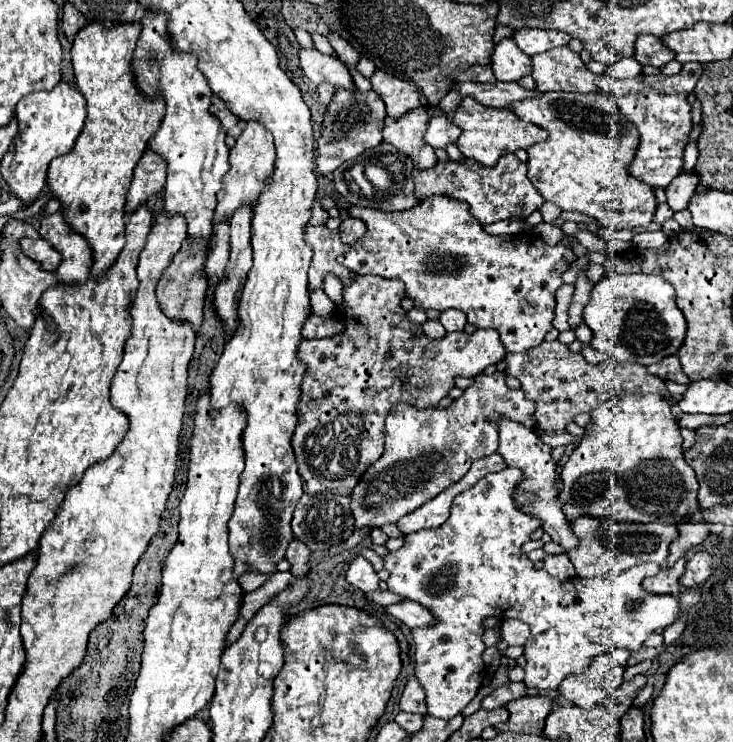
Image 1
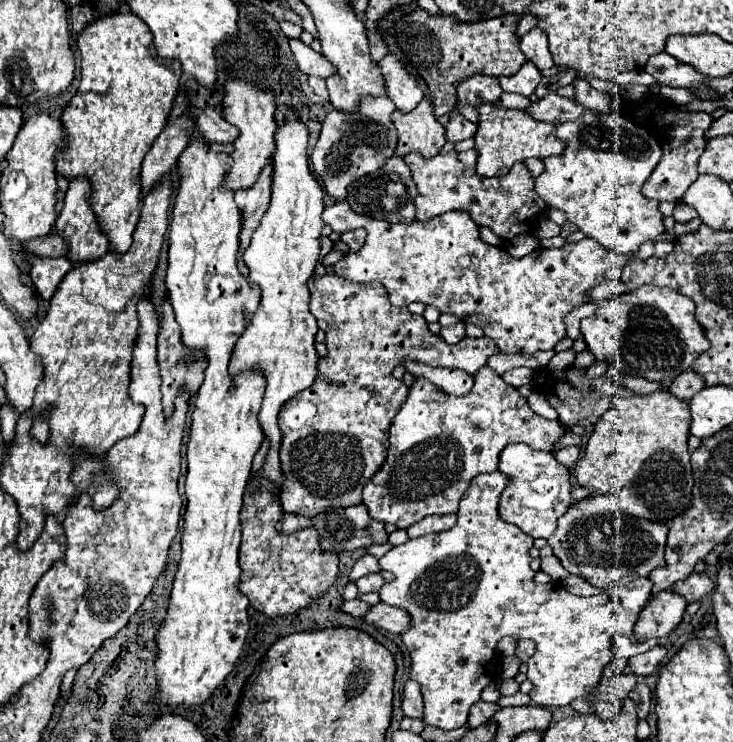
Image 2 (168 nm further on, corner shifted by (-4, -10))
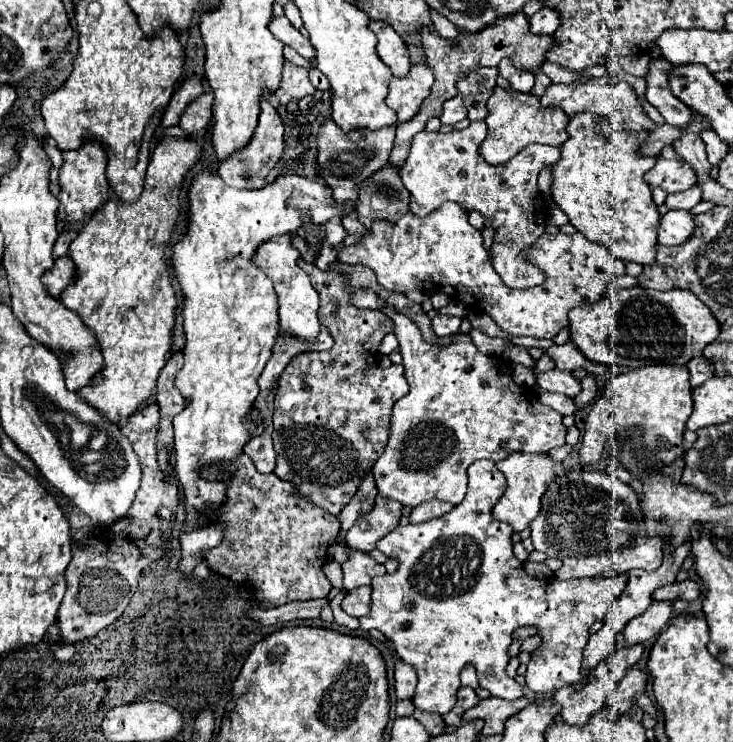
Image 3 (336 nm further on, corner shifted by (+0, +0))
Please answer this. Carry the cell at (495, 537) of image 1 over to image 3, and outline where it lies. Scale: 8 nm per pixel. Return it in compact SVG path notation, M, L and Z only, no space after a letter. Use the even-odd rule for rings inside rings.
M483 460L469 466L469 490L461 504L457 504L451 512L441 518L427 520L423 524L407 524L397 526L385 538L379 540L377 548L395 558L399 562L397 572L385 574L373 580L371 594L371 612L359 618L359 626L363 630L377 628L381 630L393 644L401 660L411 664L417 670L419 682L415 688L413 704L425 712L447 714L453 708L459 690L459 672L463 666L473 664L477 668L477 678L483 688L487 688L493 696L517 700L523 696L521 686L515 678L509 678L505 666L509 662L509 644L515 628L519 626L535 626L543 638L541 648L533 654L533 660L527 664L527 686L533 692L551 694L561 686L571 686L581 678L583 668L583 648L589 638L589 626L595 620L603 620L613 600L621 596L627 576L617 574L611 578L573 578L573 580L557 580L557 578L531 578L523 570L523 564L513 554L511 534L513 530L497 520L493 520L491 510L497 500L503 496L507 484L501 470L497 470L495 462Z

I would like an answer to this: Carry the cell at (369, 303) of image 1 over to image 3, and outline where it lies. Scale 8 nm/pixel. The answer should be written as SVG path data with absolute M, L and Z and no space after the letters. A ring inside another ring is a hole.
M309 264L307 268L309 268L311 284L319 292L319 298L321 298L319 312L317 312L319 322L331 332L335 344L327 352L301 352L301 354L297 354L287 364L283 374L279 376L279 386L275 392L275 412L273 412L273 422L275 422L273 442L275 442L275 452L277 452L275 474L281 480L293 482L301 494L305 494L305 496L309 496L309 500L313 500L313 504L317 504L317 506L321 506L327 512L337 516L349 504L349 500L357 492L361 480L365 478L365 472L369 472L369 468L377 462L383 448L387 446L393 404L401 396L407 394L407 380L403 376L403 368L401 366L381 368L377 362L377 356L375 356L375 354L379 354L377 348L379 348L383 336L393 330L389 318L377 310L353 308L351 290L367 288L367 290L381 294L381 298L385 298L387 304L393 304L399 312L405 312L411 320L415 320L417 326L421 328L425 340L429 340L429 342L449 344L451 336L445 336L445 338L433 336L433 330L429 328L431 320L421 310L421 304L407 300L405 294L393 294L393 292L385 292L383 288L379 288L379 284L373 276L373 270L367 266L345 266L343 264L343 270L347 274L341 274L339 270L321 272L313 264Z

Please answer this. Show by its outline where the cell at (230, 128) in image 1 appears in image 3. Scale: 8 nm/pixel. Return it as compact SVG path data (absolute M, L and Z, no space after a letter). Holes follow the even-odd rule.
M205 92L185 108L179 120L179 126L185 130L185 134L197 134L205 130L205 126L211 122L211 106L213 106L213 94Z

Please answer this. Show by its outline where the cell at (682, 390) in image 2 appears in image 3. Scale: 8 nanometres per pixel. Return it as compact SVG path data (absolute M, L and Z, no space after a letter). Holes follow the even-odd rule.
M695 356L695 358L687 364L687 368L689 368L689 372L691 372L691 388L701 386L705 380L709 380L709 378L715 376L713 364L711 364L707 358L703 358L703 356Z

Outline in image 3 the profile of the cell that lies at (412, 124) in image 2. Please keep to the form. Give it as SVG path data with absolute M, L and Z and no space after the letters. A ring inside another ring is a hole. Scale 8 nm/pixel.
M411 62L409 74L405 78L391 78L387 106L395 110L399 122L411 120L421 108L425 96L429 96L433 86L433 72L427 64Z

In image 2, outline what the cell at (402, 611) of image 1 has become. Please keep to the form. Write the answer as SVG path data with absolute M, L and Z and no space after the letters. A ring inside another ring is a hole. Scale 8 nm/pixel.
M383 602L371 606L369 614L365 614L365 620L373 626L379 626L387 632L395 632L395 634L403 634L405 630L409 630L409 614L401 608L393 608L387 606Z

